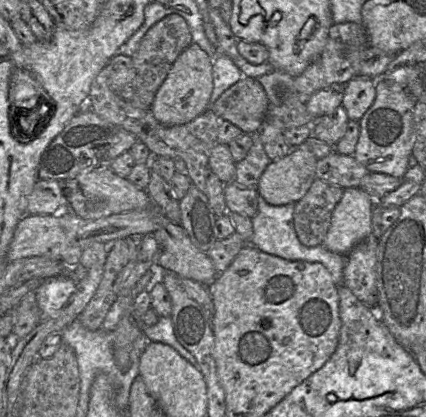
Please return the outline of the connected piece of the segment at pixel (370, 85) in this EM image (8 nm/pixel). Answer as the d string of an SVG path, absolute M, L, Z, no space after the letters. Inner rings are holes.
M356 76L345 85L341 105L346 109L349 120L359 121L375 100L375 84L370 77Z

